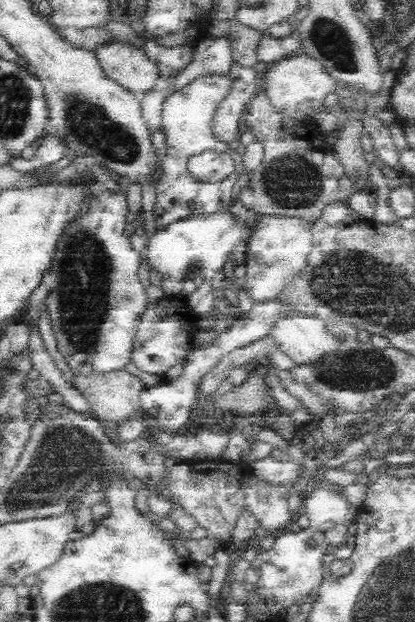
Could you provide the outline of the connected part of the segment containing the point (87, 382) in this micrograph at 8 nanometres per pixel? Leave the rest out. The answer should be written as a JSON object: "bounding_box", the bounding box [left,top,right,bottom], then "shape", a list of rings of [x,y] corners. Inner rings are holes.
{"bounding_box":[71,369,145,426],"shape":[[[129,369],[89,373],[88,375],[76,374],[71,382],[73,382],[71,386],[87,399],[93,416],[101,422],[118,426],[124,420],[141,415],[140,394],[145,386],[139,377],[133,375]]]}

